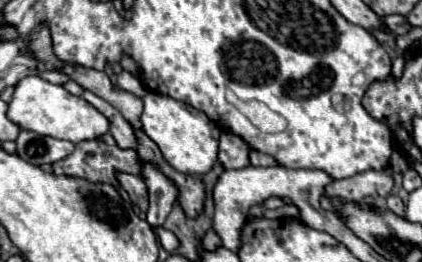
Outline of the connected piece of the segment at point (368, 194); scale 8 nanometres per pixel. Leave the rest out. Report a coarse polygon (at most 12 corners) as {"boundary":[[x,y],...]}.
{"boundary":[[385,171],[331,181],[325,195],[383,205],[393,189]]}

